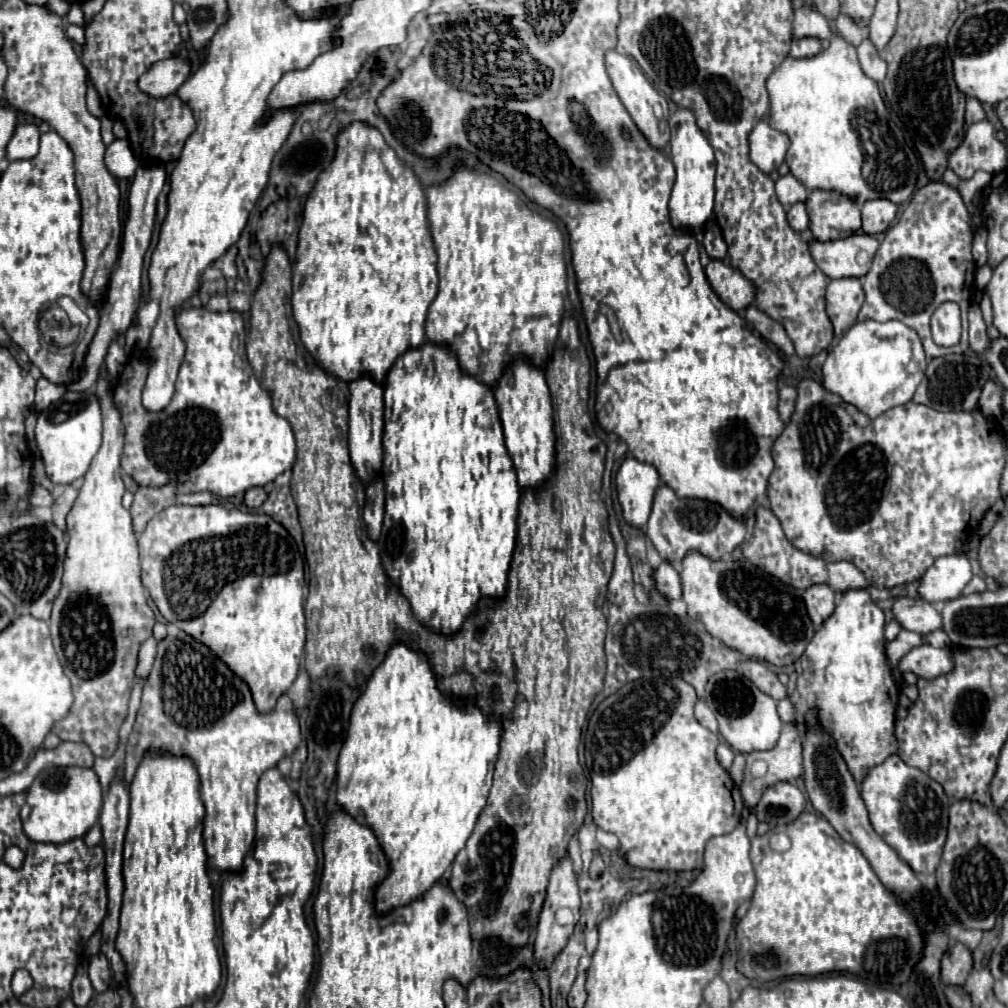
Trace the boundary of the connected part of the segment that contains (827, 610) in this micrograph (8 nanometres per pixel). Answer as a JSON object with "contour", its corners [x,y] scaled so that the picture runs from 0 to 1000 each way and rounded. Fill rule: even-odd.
{"contour":[[[812,579],[812,581],[800,583],[798,597],[800,597],[802,611],[806,613],[810,625],[813,625],[817,615],[823,613],[823,609],[829,603],[829,591],[827,591],[827,587],[819,579]]]}

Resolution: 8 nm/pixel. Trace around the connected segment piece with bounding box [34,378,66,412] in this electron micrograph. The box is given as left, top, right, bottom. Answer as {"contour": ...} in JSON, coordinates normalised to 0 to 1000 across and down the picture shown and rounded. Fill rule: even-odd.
{"contour":[[[40,375],[38,381],[36,381],[36,409],[48,405],[52,399],[56,399],[56,395],[60,395],[63,391],[65,383],[60,383],[60,381],[52,381],[50,377],[46,375]]]}

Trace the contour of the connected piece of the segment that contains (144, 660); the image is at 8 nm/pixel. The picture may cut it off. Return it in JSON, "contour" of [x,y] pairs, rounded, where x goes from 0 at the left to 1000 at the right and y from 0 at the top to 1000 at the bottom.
{"contour":[[[147,633],[139,641],[139,649],[137,649],[137,659],[135,659],[135,671],[137,673],[141,673],[141,675],[147,673],[151,659],[153,659],[153,653],[155,653],[155,635]]]}

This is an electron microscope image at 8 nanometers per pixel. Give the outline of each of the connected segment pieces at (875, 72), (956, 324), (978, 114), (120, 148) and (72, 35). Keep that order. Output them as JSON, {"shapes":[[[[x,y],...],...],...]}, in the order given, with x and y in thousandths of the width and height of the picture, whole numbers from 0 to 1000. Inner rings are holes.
{"shapes":[[[[861,38],[855,40],[855,44],[851,46],[851,60],[861,77],[869,81],[875,81],[879,77],[879,62],[873,58],[871,50],[867,48],[867,44]]],[[[937,300],[925,312],[925,335],[931,343],[946,343],[952,339],[952,306],[948,300]]],[[[960,97],[958,123],[966,123],[966,121],[974,121],[974,119],[978,119],[978,111],[976,111],[974,103],[968,97]]],[[[113,139],[105,147],[103,161],[113,177],[131,177],[137,167],[137,161],[135,161],[135,157],[129,149],[129,143],[125,139]]],[[[67,25],[65,27],[65,35],[75,44],[81,46],[84,43],[83,27],[79,27],[77,25]]]]}

